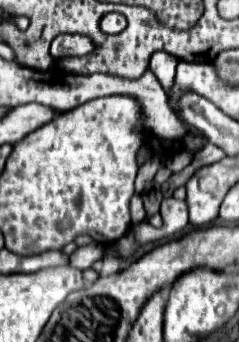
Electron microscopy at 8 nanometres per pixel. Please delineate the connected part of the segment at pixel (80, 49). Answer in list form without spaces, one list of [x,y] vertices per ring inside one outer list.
[[[60,34],[52,46],[50,46],[50,54],[54,60],[58,58],[72,58],[72,56],[84,56],[84,54],[92,54],[94,44],[90,38],[80,36],[80,34]]]

